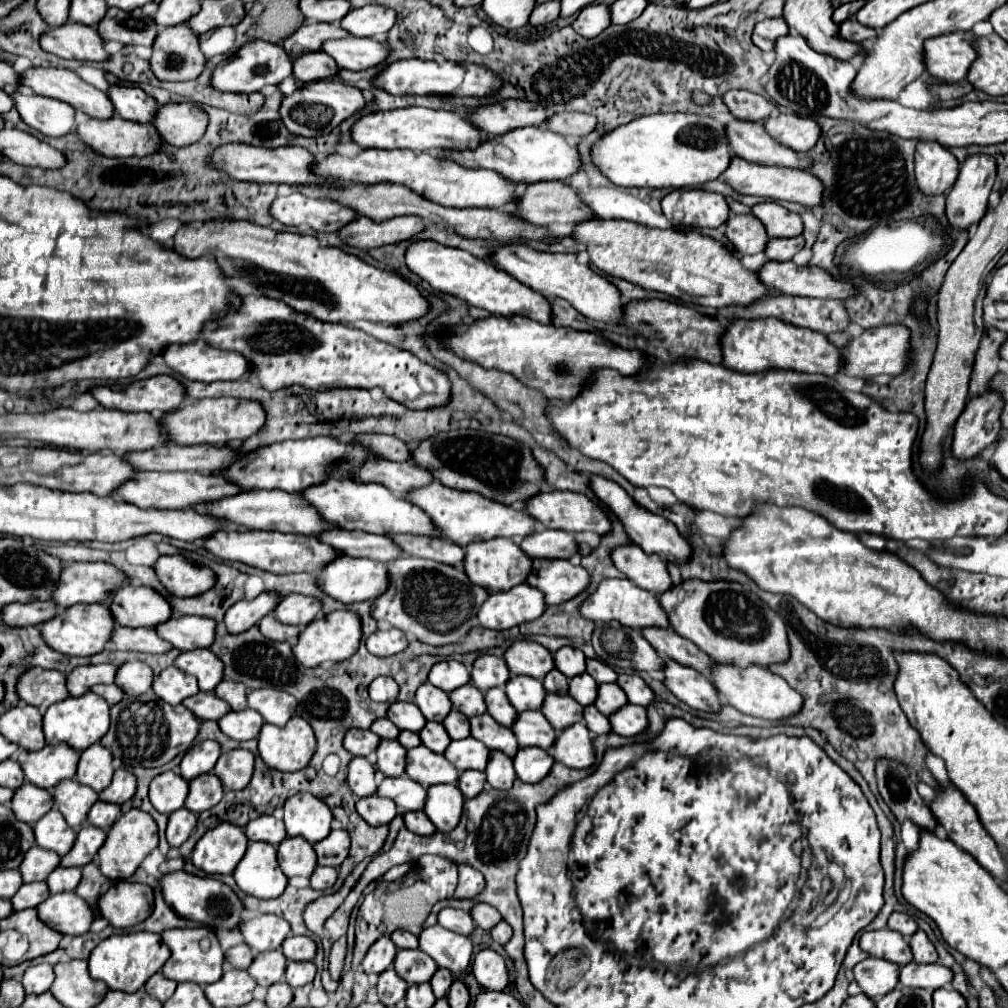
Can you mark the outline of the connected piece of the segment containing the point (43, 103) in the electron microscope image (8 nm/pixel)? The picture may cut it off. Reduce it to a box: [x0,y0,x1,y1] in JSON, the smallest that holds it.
[13,92,77,138]

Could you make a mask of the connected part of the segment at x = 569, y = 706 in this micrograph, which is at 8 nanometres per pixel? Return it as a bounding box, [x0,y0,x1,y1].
[541,694,583,732]

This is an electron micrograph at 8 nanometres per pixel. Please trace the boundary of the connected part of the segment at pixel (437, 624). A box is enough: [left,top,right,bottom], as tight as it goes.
[373,558,489,646]

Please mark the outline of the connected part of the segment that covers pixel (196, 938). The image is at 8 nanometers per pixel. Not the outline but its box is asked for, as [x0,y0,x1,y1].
[161,928,225,986]

